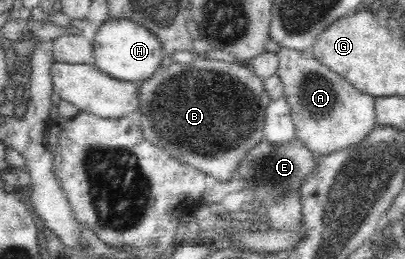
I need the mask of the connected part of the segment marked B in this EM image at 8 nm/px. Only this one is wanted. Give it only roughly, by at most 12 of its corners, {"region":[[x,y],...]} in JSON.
{"region":[[196,56],[139,82],[144,140],[210,182],[263,141],[247,64]]}

